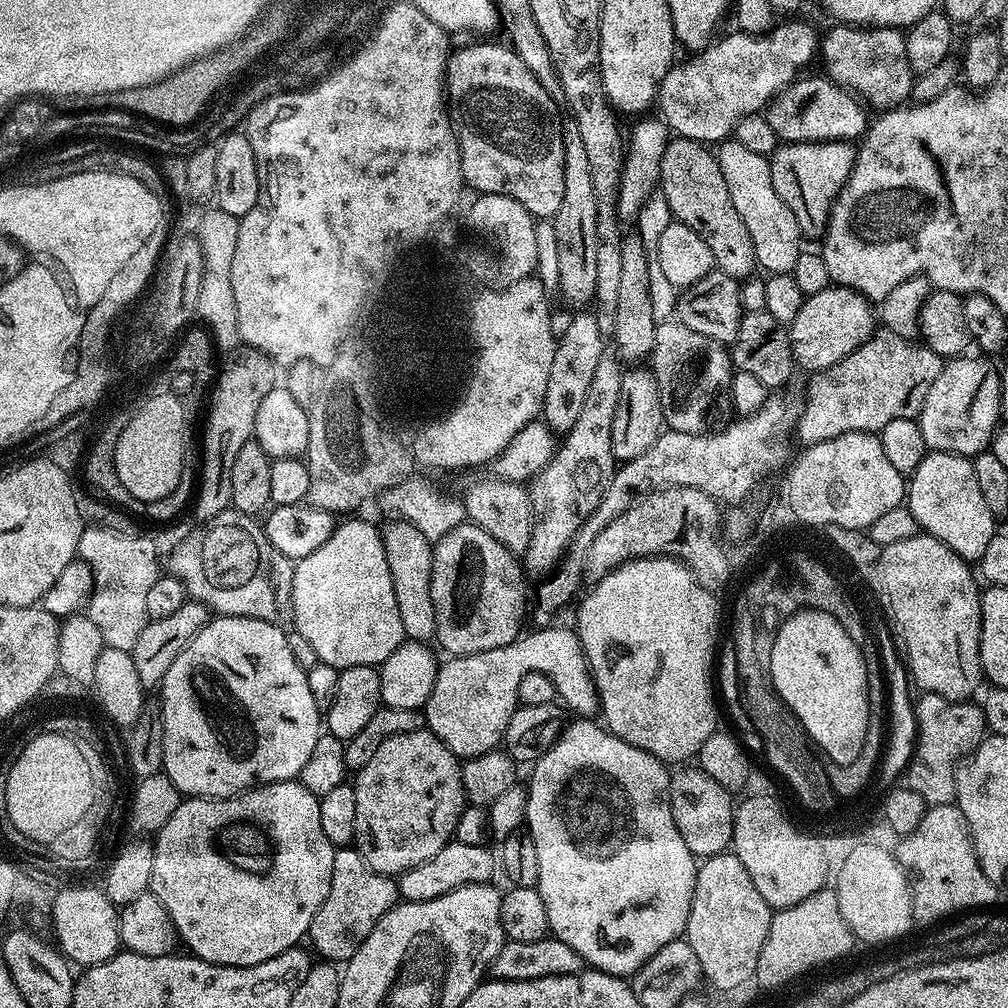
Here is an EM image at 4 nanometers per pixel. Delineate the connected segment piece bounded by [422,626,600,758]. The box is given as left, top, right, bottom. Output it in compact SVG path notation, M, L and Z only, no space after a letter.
M544 626L527 634L516 637L514 642L506 646L498 646L494 650L486 650L469 656L454 656L444 661L436 669L434 690L430 690L430 698L422 711L427 731L433 732L457 758L467 758L486 754L501 747L506 726L510 726L510 718L518 707L518 682L531 672L540 672L550 678L556 687L556 695L565 705L576 711L580 718L592 718L600 712L600 695L591 672L588 671L588 660L580 646L579 637L571 627L552 628Z

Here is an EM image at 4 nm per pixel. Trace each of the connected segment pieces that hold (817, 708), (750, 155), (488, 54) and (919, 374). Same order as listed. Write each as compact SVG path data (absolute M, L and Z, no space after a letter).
M809 608L794 613L788 620L785 620L779 629L777 629L776 641L773 646L773 654L770 658L770 672L773 676L773 684L780 699L784 701L787 711L796 716L800 722L800 727L806 733L807 739L819 750L827 750L832 752L832 756L836 760L853 760L858 751L859 744L864 741L864 679L862 662L865 660L865 653L862 651L861 645L856 644L854 639L843 629L828 613L820 612L818 609Z
M734 138L719 141L715 145L716 161L722 170L722 178L726 178L726 190L730 190L730 202L734 202L734 210L742 217L742 222L746 222L746 230L750 230L750 242L754 242L754 254L756 263L761 269L765 268L765 273L775 274L778 272L791 273L794 262L798 262L802 251L802 237L798 218L794 218L794 210L778 198L778 190L774 190L774 178L772 177L772 166L769 157L762 154L754 154L754 150L749 150L747 146L742 146Z
M468 44L465 48L460 48L451 53L448 57L446 69L446 107L448 110L448 120L452 124L452 129L456 132L456 141L460 147L460 161L462 162L462 174L464 183L469 189L473 188L473 193L489 196L490 194L502 194L514 198L526 208L528 213L534 218L555 217L558 206L562 206L562 186L564 185L564 147L562 146L562 115L561 109L552 101L550 94L542 90L538 78L518 58L518 54L513 52L511 47L500 44Z
M887 330L877 331L865 344L858 346L858 350L811 377L812 385L809 386L808 392L812 395L812 401L805 412L803 409L800 428L803 443L817 444L823 440L838 438L838 434L847 432L876 434L886 426L886 422L894 422L894 418L916 420L922 410L922 402L926 402L926 394L930 394L930 386L934 386L934 378L942 374L945 363L945 357L930 350L923 342L916 343Z

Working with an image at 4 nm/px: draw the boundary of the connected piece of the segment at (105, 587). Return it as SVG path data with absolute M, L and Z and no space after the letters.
M85 527L79 538L77 557L87 563L94 576L86 614L102 633L105 647L131 652L138 635L149 621L147 593L160 575L155 542L141 534L123 534L105 528Z

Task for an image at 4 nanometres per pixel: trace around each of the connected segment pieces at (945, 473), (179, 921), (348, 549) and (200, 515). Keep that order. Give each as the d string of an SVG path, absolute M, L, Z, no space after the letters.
M929 451L928 455L922 458L920 465L906 480L906 507L910 514L914 514L927 535L938 538L946 546L950 546L950 550L954 550L963 560L969 562L979 562L982 554L986 554L990 538L994 538L998 531L998 518L990 510L990 506L986 506L986 498L982 498L978 478L974 478L972 460L967 456L956 456L953 452Z
M299 779L279 780L277 784L262 784L249 788L235 796L223 798L184 798L181 799L178 810L166 818L166 826L155 833L152 844L152 895L162 902L166 914L170 914L172 924L176 927L176 934L181 945L185 944L187 951L199 960L211 964L225 964L241 968L254 966L258 962L266 962L286 950L297 947L307 937L310 922L314 922L314 914L326 902L326 894L330 894L330 878L334 874L334 854L337 845L326 838L322 830L322 814L318 797L310 794L306 786L300 784Z
M364 520L337 523L330 538L314 554L295 561L294 590L292 591L292 619L295 631L310 642L317 661L338 670L350 666L379 666L398 650L406 637L402 630L402 614L398 614L398 598L390 574L381 529Z
M244 350L236 355L231 357L233 360L224 369L219 369L215 377L214 387L210 392L212 409L208 412L208 421L202 424L204 457L200 460L200 489L197 492L195 489L194 492L194 508L196 504L196 516L200 522L213 520L218 514L229 511L232 503L230 477L234 471L234 458L238 458L238 450L242 450L242 446L253 439L258 406L262 406L262 398L266 398L266 394L270 394L277 383L277 369L267 356L255 350Z

